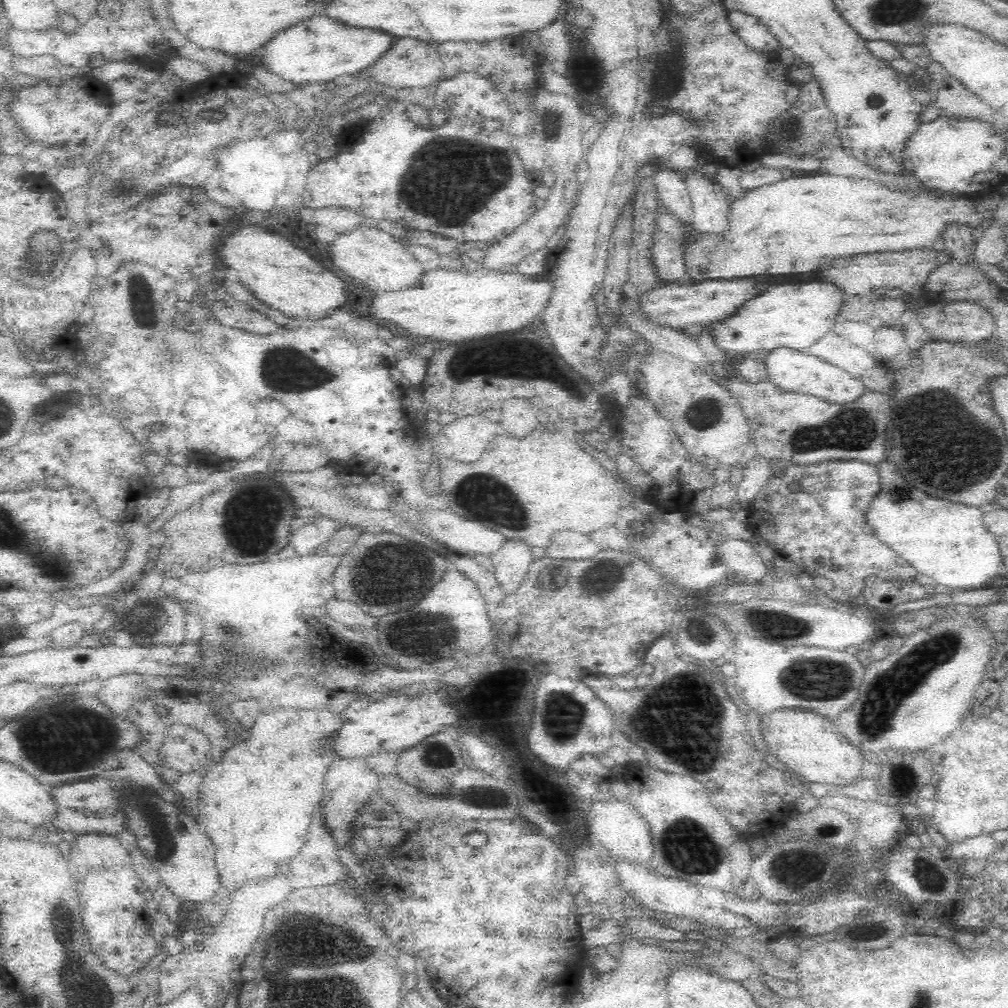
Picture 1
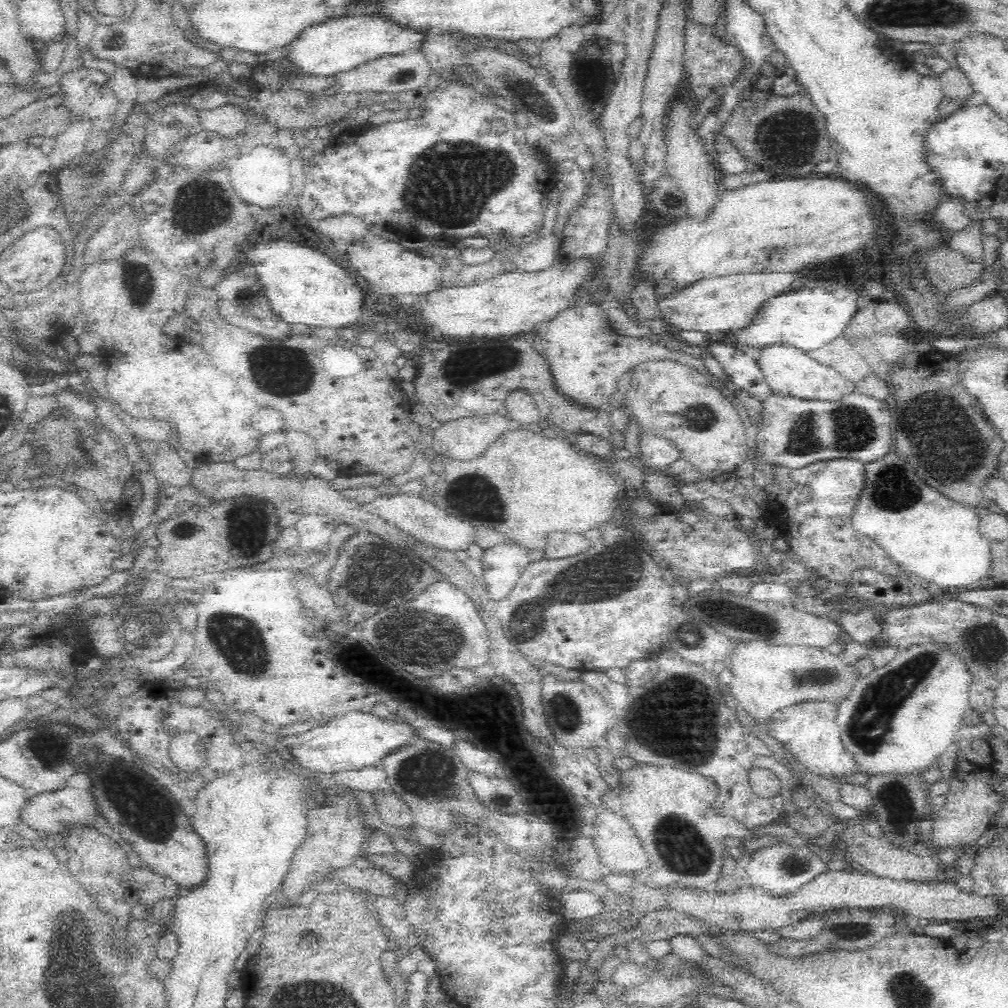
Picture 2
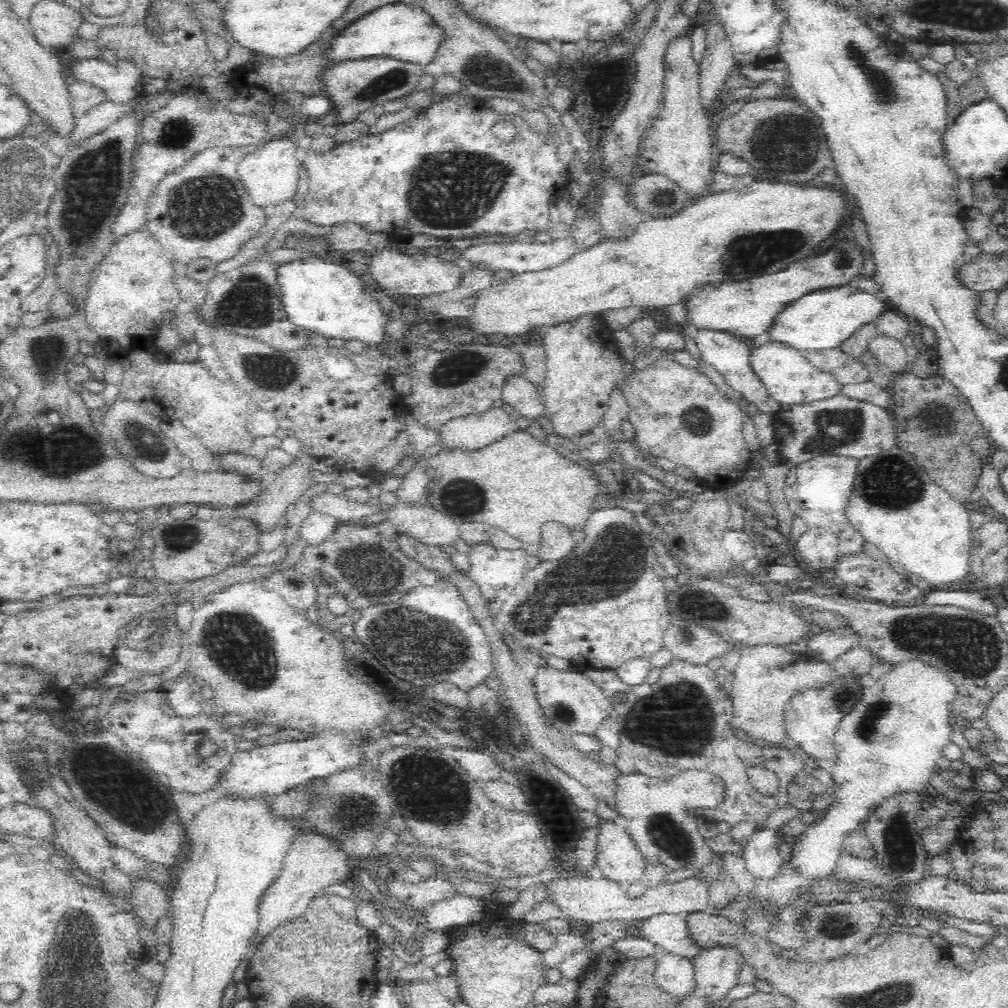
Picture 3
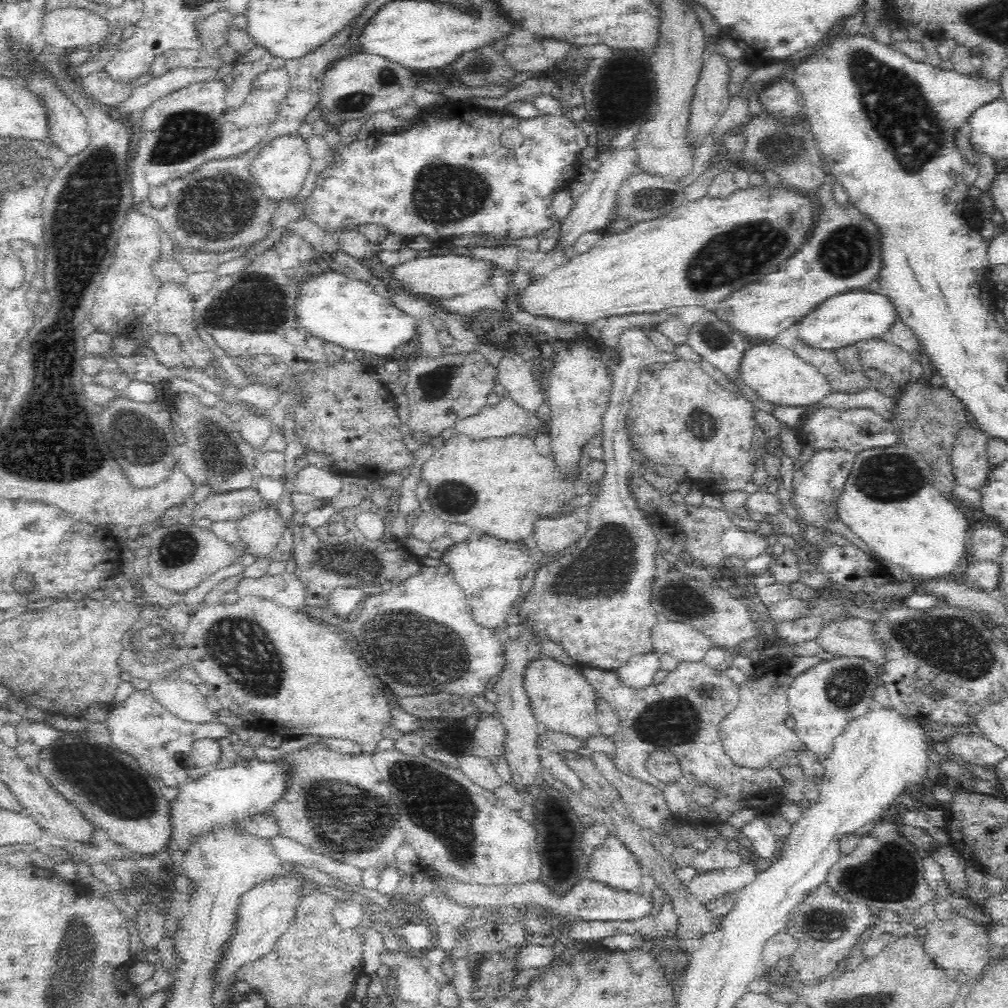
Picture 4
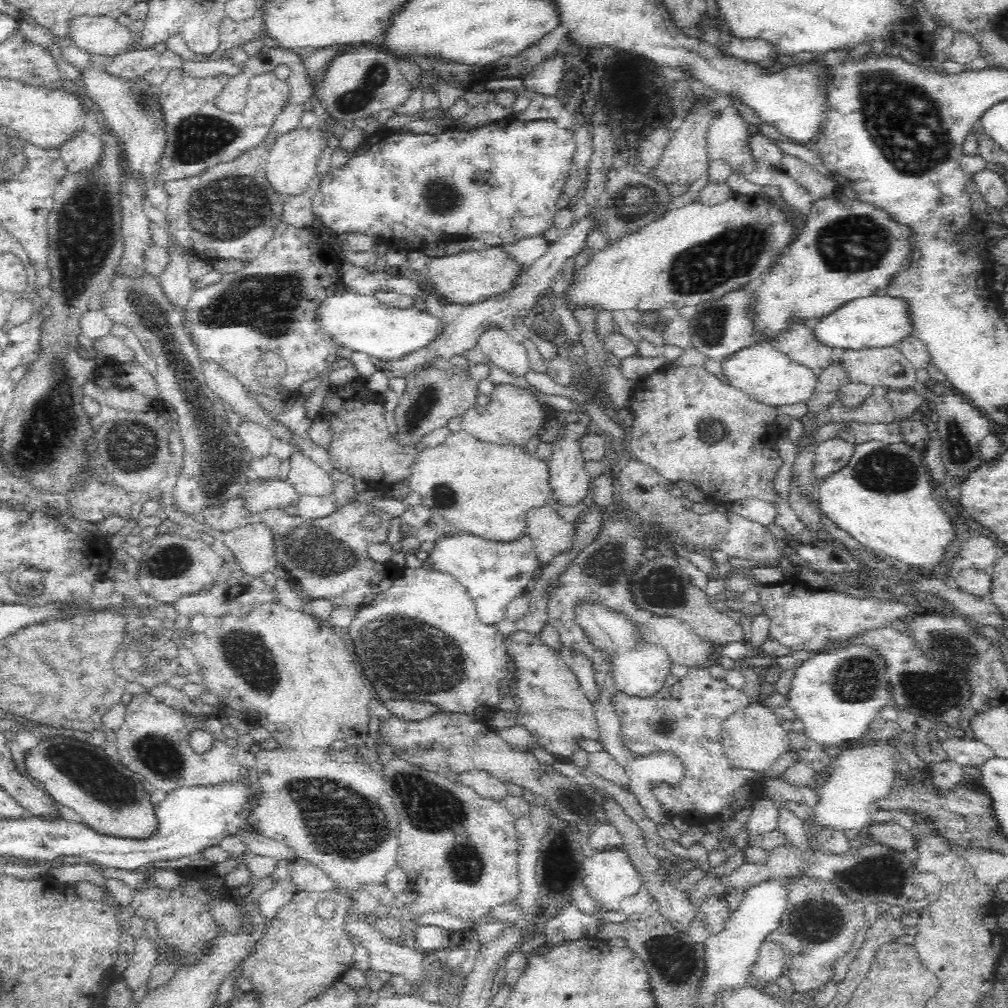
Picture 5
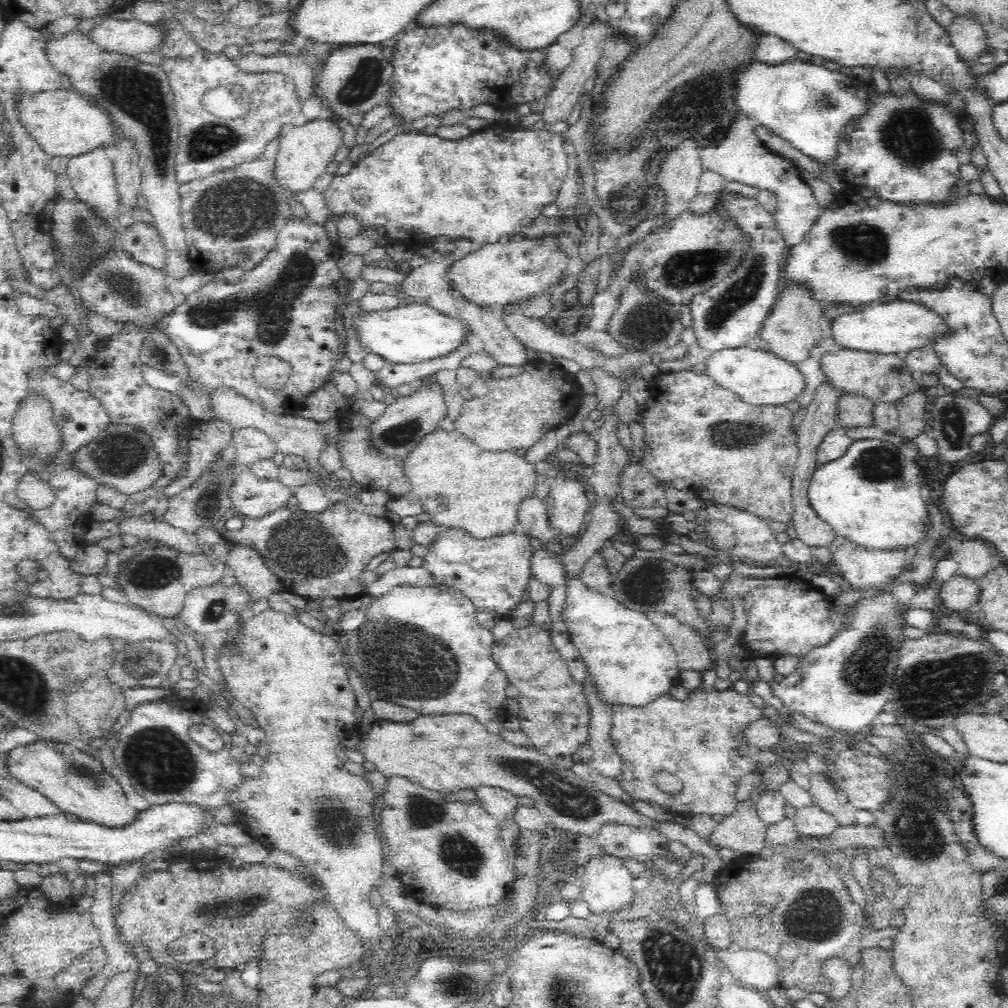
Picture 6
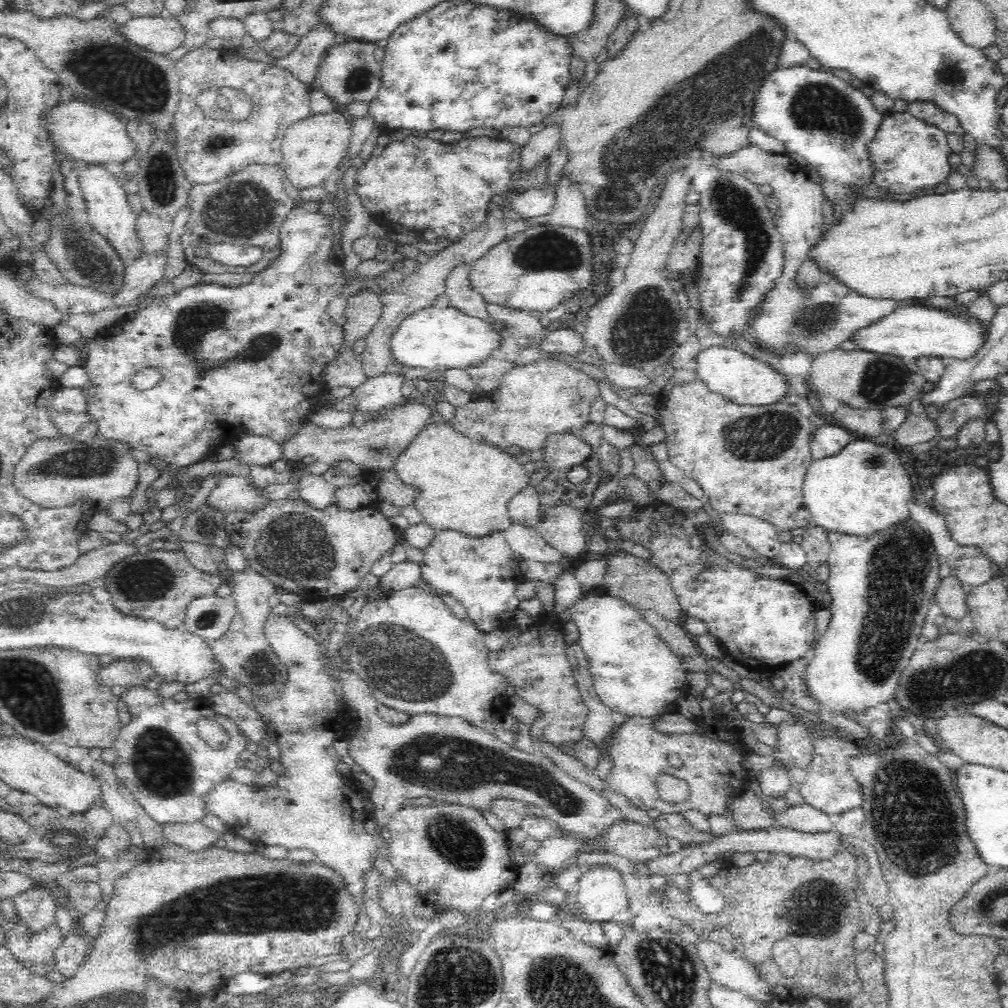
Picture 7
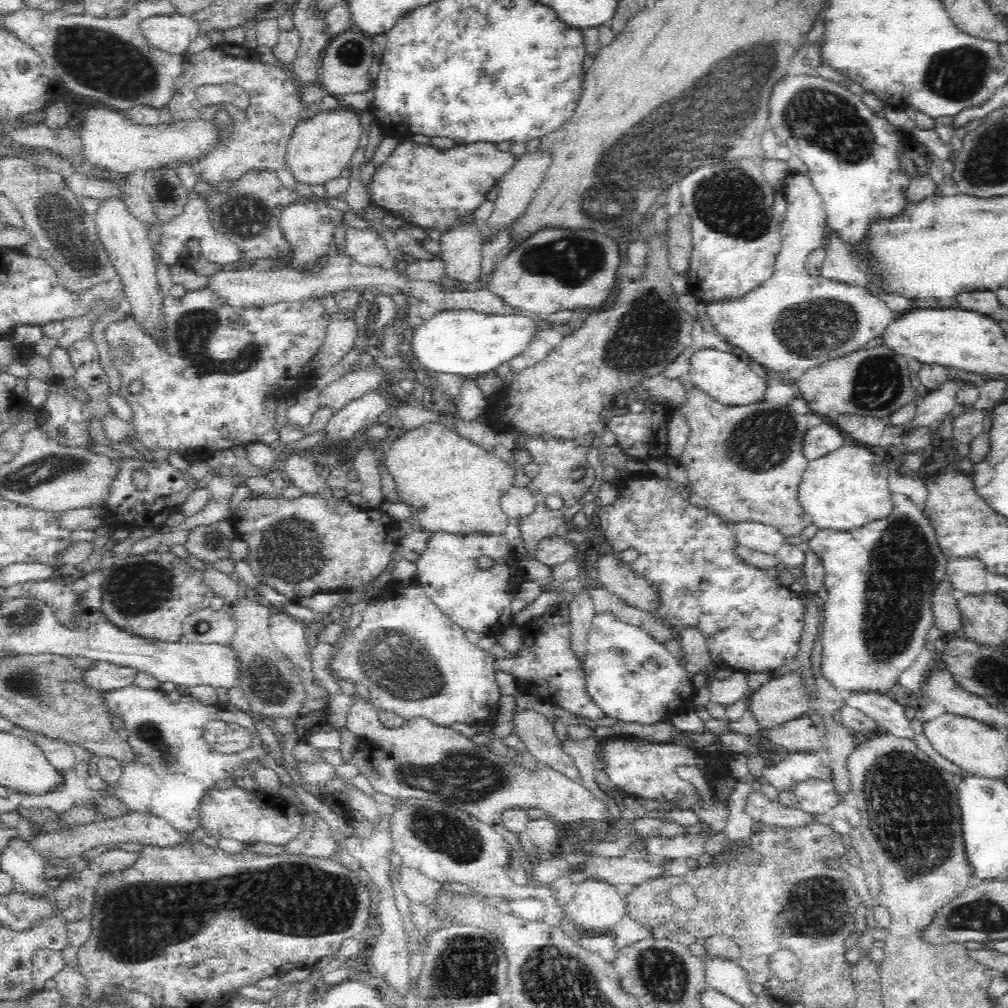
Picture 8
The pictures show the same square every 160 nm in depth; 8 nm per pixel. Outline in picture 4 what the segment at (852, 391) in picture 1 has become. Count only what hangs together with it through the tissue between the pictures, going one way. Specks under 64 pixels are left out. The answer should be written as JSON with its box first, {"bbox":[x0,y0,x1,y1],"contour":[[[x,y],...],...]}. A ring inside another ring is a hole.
{"bbox":[740,342,832,408],"contour":[[[752,342],[742,356],[740,373],[746,385],[755,390],[762,400],[782,406],[807,408],[824,400],[832,391],[826,375],[800,358],[792,347],[786,348],[774,342],[768,342],[768,344]]]}

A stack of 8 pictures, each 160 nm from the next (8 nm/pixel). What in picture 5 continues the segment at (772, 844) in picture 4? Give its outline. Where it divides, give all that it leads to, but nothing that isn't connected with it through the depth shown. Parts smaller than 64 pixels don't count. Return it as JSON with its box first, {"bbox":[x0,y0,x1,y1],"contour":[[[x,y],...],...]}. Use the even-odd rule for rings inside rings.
{"bbox":[733,797,778,850],"contour":[[[758,797],[753,802],[753,810],[748,822],[734,839],[733,847],[743,850],[748,846],[748,836],[758,836],[773,831],[778,824],[777,803],[774,800]]]}

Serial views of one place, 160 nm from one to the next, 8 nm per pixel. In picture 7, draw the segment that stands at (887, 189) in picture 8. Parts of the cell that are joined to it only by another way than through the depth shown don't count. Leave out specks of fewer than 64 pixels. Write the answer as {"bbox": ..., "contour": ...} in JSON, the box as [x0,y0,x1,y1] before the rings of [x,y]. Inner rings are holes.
{"bbox":[751,63,882,208],"contour":[[[814,63],[776,68],[768,72],[751,102],[751,119],[755,126],[782,143],[788,152],[796,152],[807,160],[822,178],[820,186],[823,196],[828,197],[832,204],[841,204],[844,208],[858,199],[854,193],[856,188],[870,185],[871,164],[867,161],[866,147],[876,136],[882,115],[853,82],[846,82],[830,72],[822,72]]]}

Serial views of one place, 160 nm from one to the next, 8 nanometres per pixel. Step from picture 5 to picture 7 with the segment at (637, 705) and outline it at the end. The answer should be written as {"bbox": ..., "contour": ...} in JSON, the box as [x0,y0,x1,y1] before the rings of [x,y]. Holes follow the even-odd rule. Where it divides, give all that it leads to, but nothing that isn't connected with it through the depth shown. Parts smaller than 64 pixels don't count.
{"bbox":[606,699,750,817],"contour":[[[732,699],[720,706],[713,706],[708,712],[692,719],[696,724],[694,732],[686,734],[664,734],[654,728],[654,722],[662,720],[666,714],[666,705],[661,713],[651,717],[626,715],[616,727],[609,745],[612,755],[612,773],[607,777],[606,785],[614,792],[624,795],[632,804],[641,809],[655,808],[662,813],[685,813],[697,810],[705,815],[717,814],[726,817],[734,797],[746,788],[749,777],[742,759],[750,750],[749,740],[741,731],[732,727],[732,722],[744,720],[738,709],[734,709]],[[670,754],[678,754],[682,766],[676,768],[668,761]],[[672,774],[686,780],[689,795],[685,801],[675,805],[664,804],[655,788],[656,777]]]}

